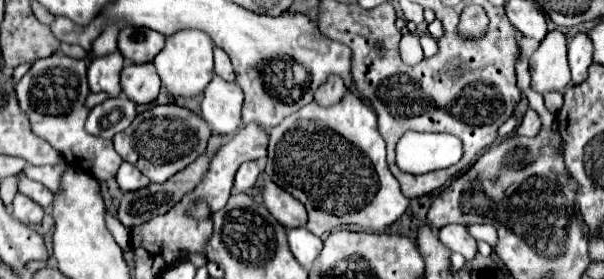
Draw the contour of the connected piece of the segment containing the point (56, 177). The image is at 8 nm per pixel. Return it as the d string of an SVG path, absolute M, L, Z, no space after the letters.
M63 160L63 162L55 164L55 166L31 166L31 164L27 164L27 168L23 168L23 172L25 172L29 178L45 184L51 192L61 192L59 180L61 180L61 174L63 174L67 168L69 168L69 164Z

